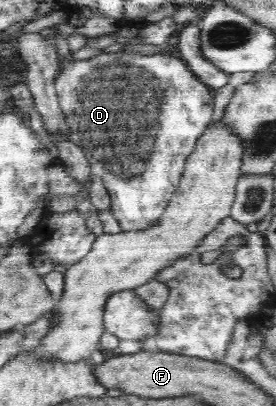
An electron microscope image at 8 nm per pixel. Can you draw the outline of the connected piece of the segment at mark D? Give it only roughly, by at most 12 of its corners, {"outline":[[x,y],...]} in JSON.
{"outline":[[61,59],[70,138],[122,232],[152,227],[214,117],[185,61]]}

